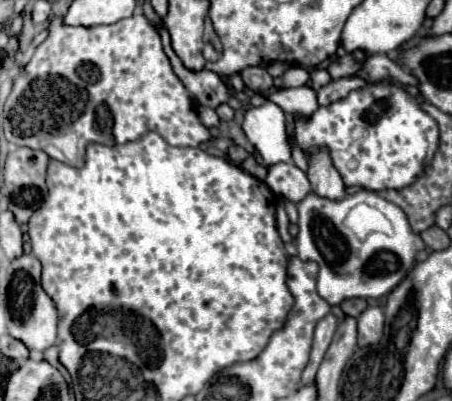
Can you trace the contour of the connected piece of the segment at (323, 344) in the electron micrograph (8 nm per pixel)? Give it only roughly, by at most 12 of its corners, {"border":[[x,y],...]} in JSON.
{"border":[[328,313],[314,331],[310,361],[302,385],[314,381],[338,319]]}

